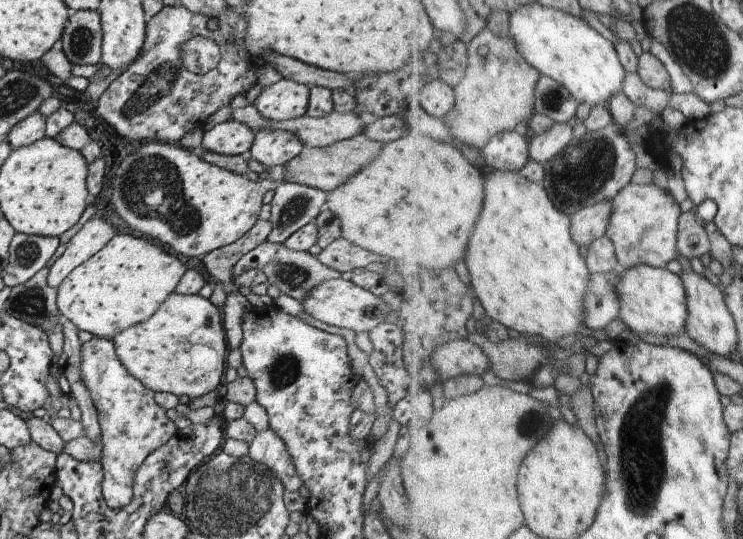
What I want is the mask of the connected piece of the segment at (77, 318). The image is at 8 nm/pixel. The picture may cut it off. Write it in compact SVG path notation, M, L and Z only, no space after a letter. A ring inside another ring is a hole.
M117 234L96 254L93 254L88 260L84 261L82 264L79 264L64 278L62 284L57 288L57 307L60 311L62 317L68 318L74 326L78 330L84 330L86 332L90 332L94 337L102 337L107 339L112 339L118 332L122 332L122 330L126 330L126 328L130 328L130 326L134 326L136 324L140 324L140 322L144 322L148 320L155 312L160 308L160 305L168 298L169 294L172 294L176 290L176 286L184 273L187 271L187 267L183 264L176 256L172 254L168 254L164 251L164 248L157 246L156 244L152 244L152 241L148 241L144 238L134 237L131 234Z

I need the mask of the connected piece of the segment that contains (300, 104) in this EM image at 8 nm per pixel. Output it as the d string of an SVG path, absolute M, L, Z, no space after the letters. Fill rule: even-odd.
M282 77L263 88L255 100L255 107L264 118L276 121L303 117L307 112L310 89L306 84Z

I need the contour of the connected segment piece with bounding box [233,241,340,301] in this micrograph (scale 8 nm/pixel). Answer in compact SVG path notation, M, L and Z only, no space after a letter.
M268 241L262 242L260 246L248 252L248 254L244 254L236 262L233 266L234 278L238 278L240 274L249 270L260 270L268 278L268 284L275 284L282 293L299 301L306 298L310 288L318 286L320 282L340 277L339 271L324 266L309 251L294 251L286 248L284 244L274 244Z

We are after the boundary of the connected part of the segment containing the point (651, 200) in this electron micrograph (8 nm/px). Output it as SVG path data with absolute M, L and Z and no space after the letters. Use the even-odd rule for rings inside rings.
M630 182L613 201L614 212L608 236L614 239L620 260L627 268L644 264L666 268L682 254L680 228L684 210L668 188L660 188L655 183Z

